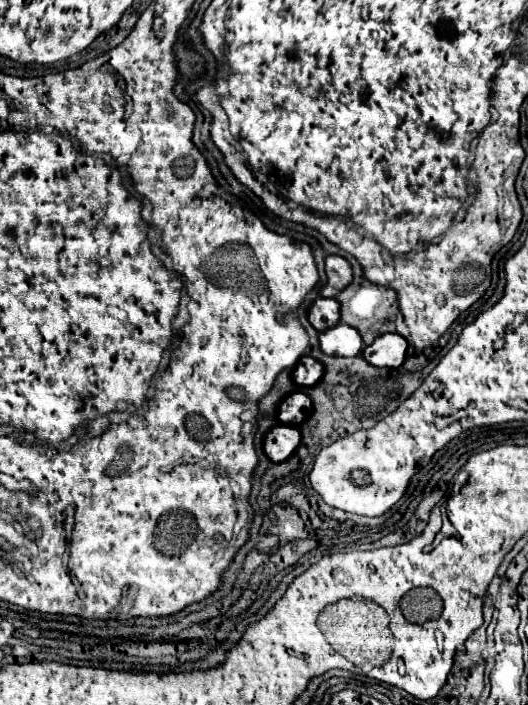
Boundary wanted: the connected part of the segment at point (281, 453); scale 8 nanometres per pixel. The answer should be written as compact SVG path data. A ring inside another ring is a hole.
M280 424L274 430L270 430L268 436L264 438L264 452L276 464L286 462L290 456L294 456L300 442L302 442L302 434L296 426Z

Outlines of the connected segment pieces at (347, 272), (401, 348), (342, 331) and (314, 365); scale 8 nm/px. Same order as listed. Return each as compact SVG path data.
M336 254L326 258L326 272L328 272L328 282L320 292L326 298L334 298L336 294L340 294L354 278L350 262L342 256L336 256Z
M384 334L374 340L374 344L366 346L362 356L380 368L398 368L404 364L408 350L408 340L400 334Z
M336 324L320 334L320 348L328 356L358 356L364 348L362 336L354 326Z
M312 358L302 360L294 368L294 374L292 374L292 378L298 386L314 386L314 384L320 382L322 376L324 376L324 366L318 360L312 360Z

